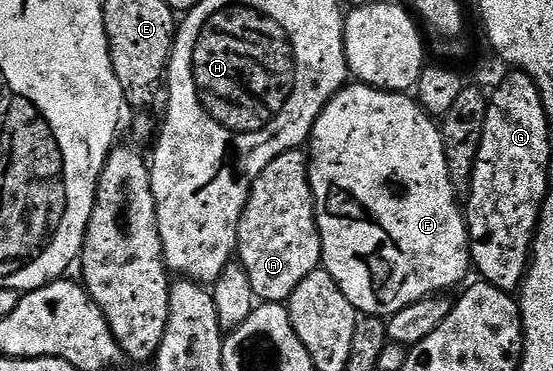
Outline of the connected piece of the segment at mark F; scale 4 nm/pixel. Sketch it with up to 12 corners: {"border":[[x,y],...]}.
{"border":[[339,90],[310,139],[323,269],[364,316],[473,269],[444,135]]}

